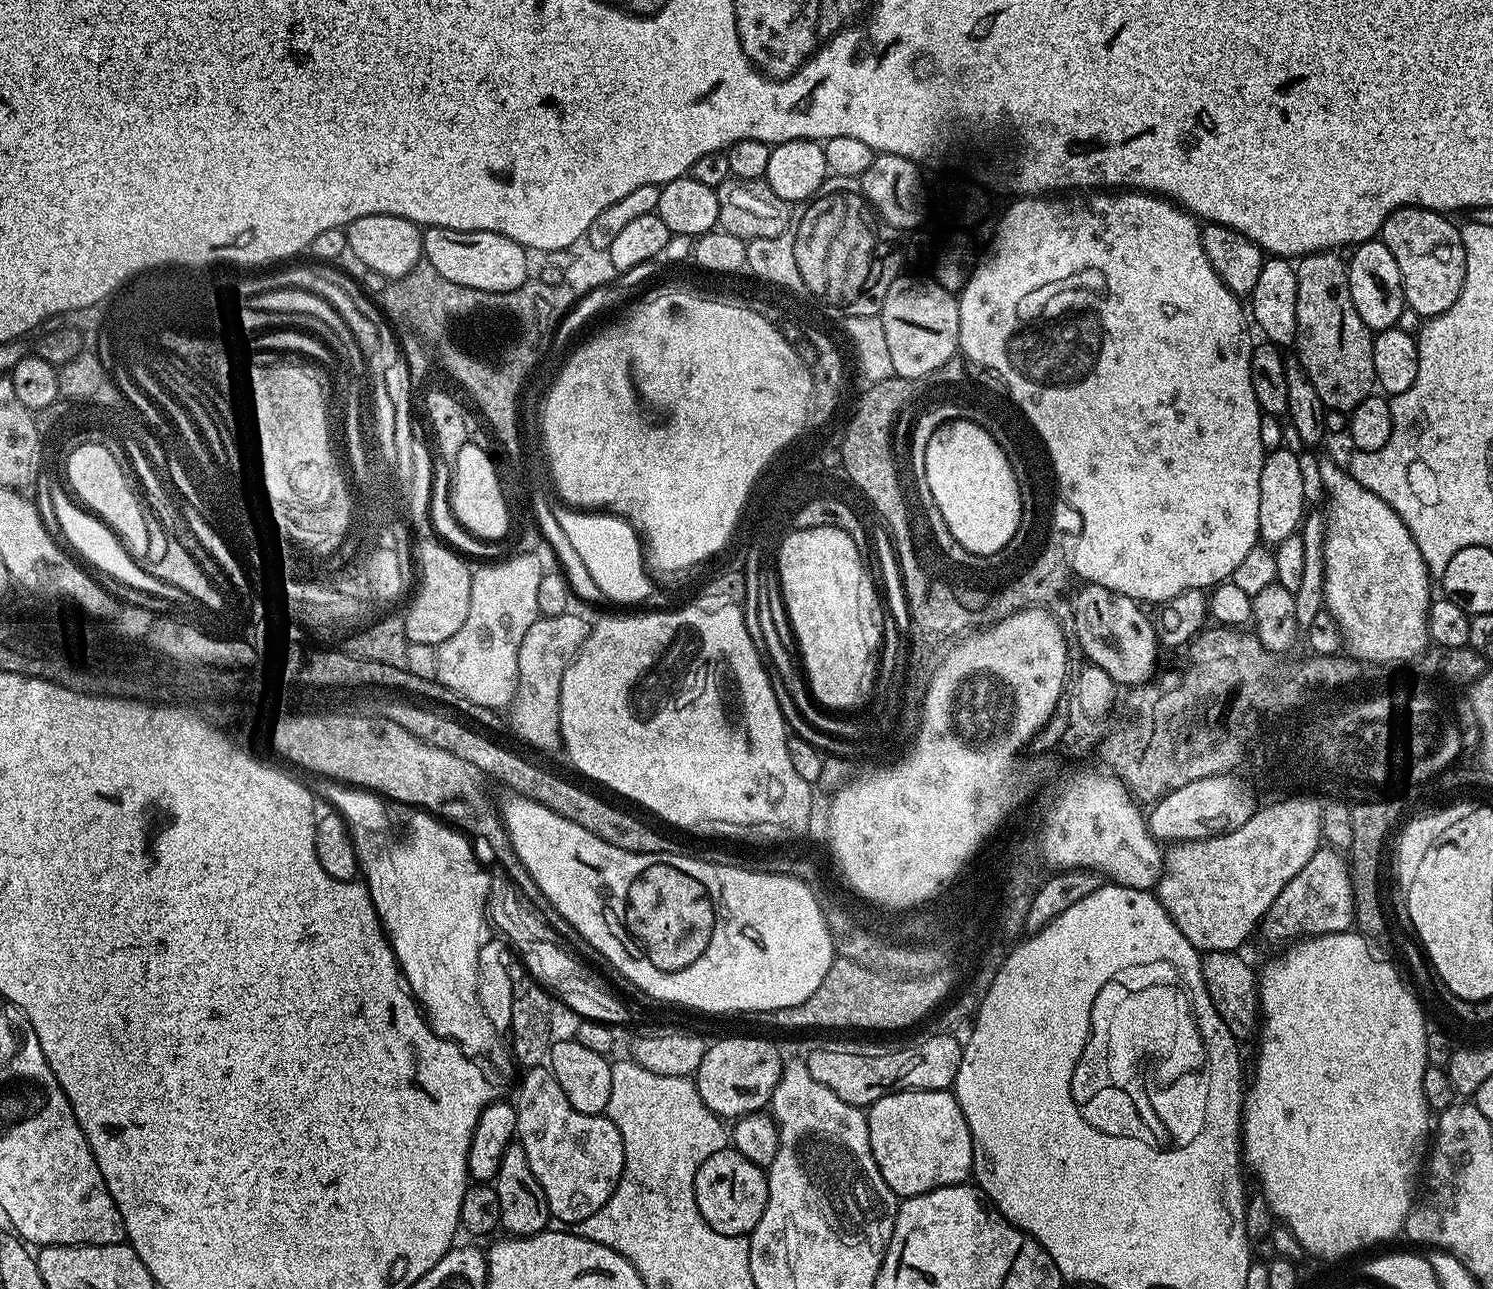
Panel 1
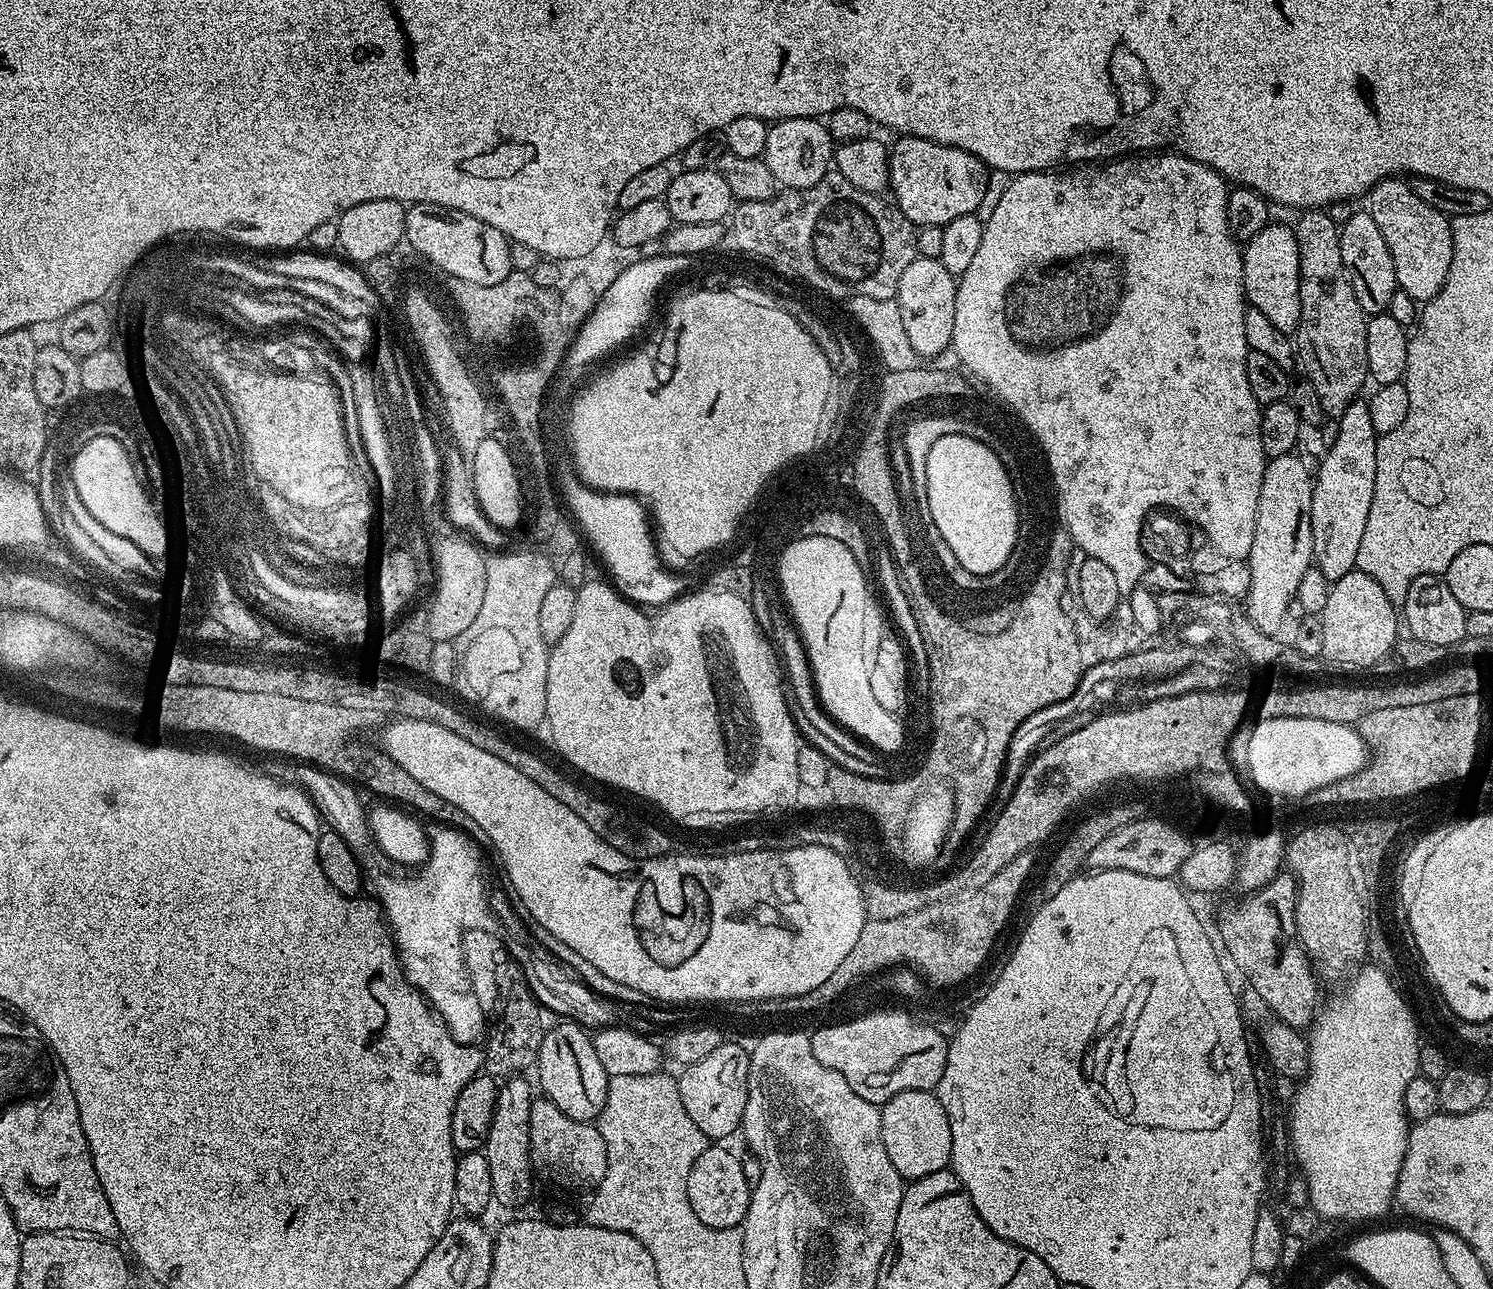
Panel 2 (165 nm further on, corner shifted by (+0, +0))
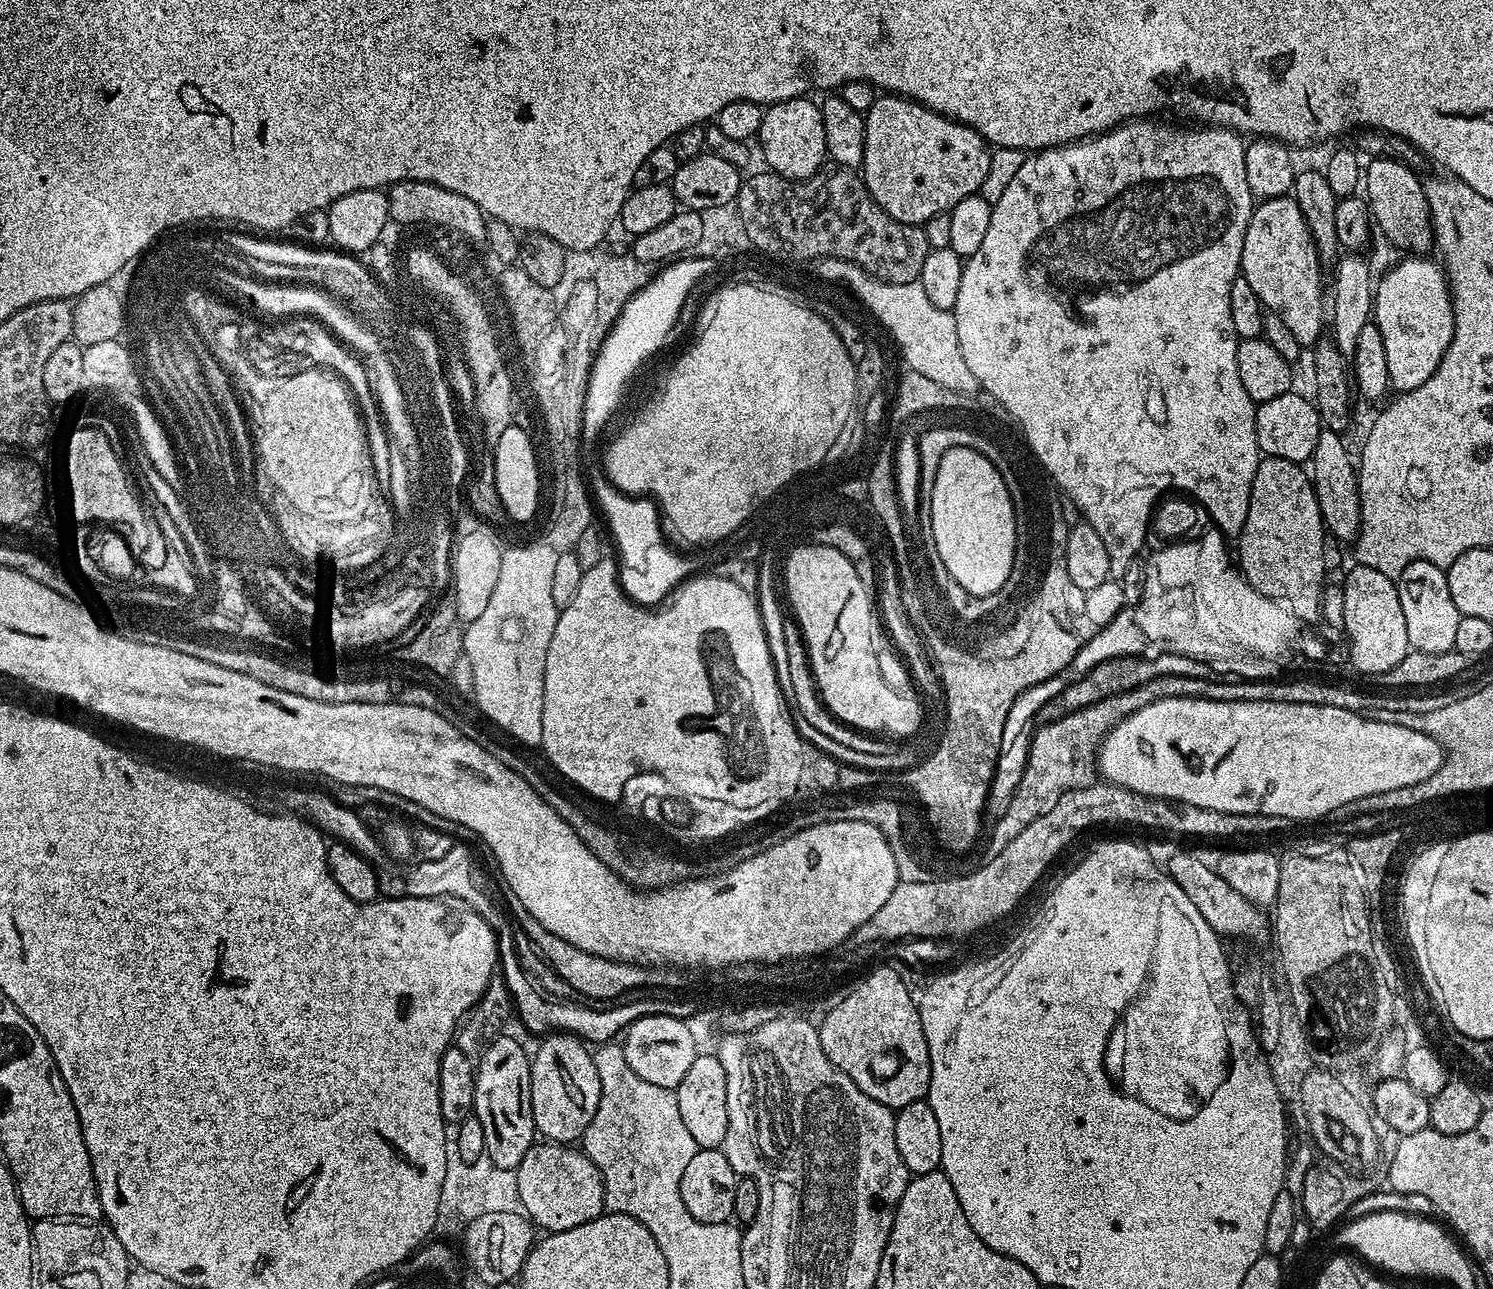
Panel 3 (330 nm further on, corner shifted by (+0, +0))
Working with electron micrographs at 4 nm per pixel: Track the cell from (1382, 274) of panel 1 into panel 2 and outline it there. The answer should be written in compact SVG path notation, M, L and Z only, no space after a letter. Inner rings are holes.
M1356 210L1352 217L1340 224L1340 245L1342 246L1342 262L1346 262L1346 270L1350 274L1350 282L1354 286L1354 294L1365 314L1384 314L1392 304L1392 295L1397 295L1396 275L1394 274L1394 258L1390 254L1390 246L1386 238L1382 238L1382 230L1378 230L1378 222L1370 218L1367 210Z

